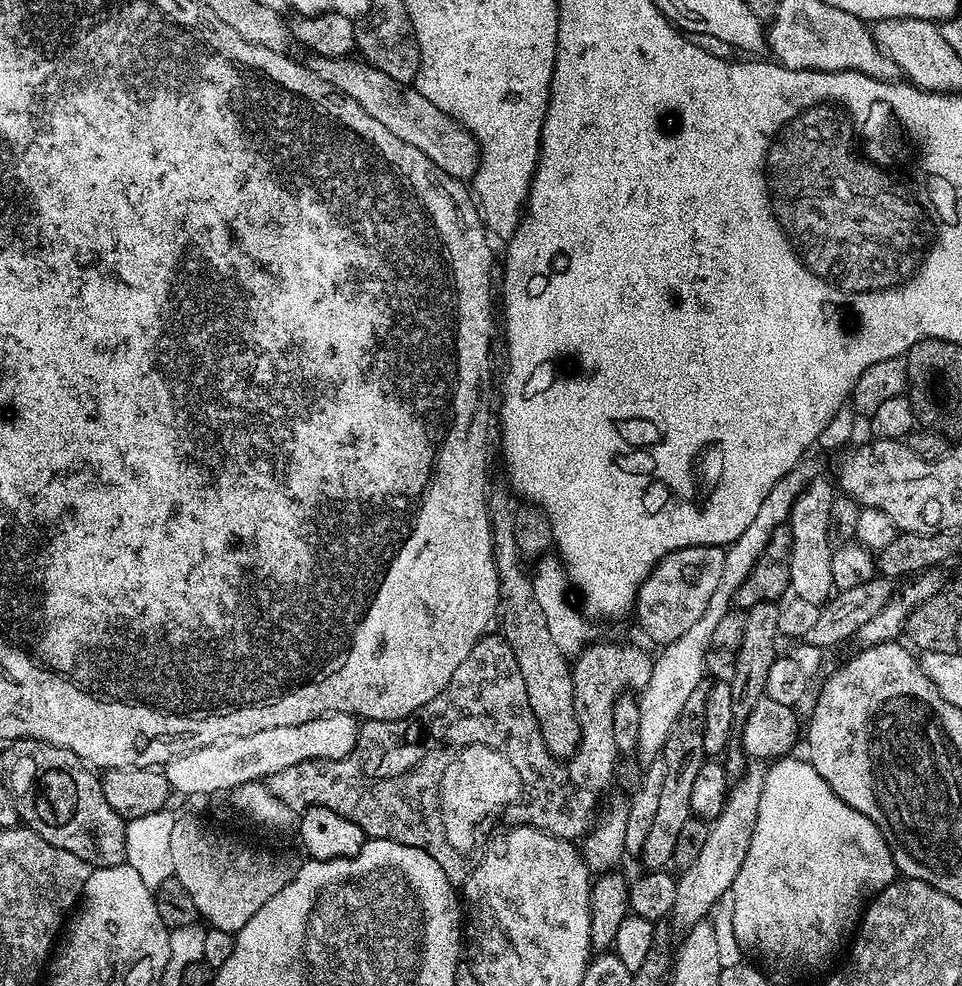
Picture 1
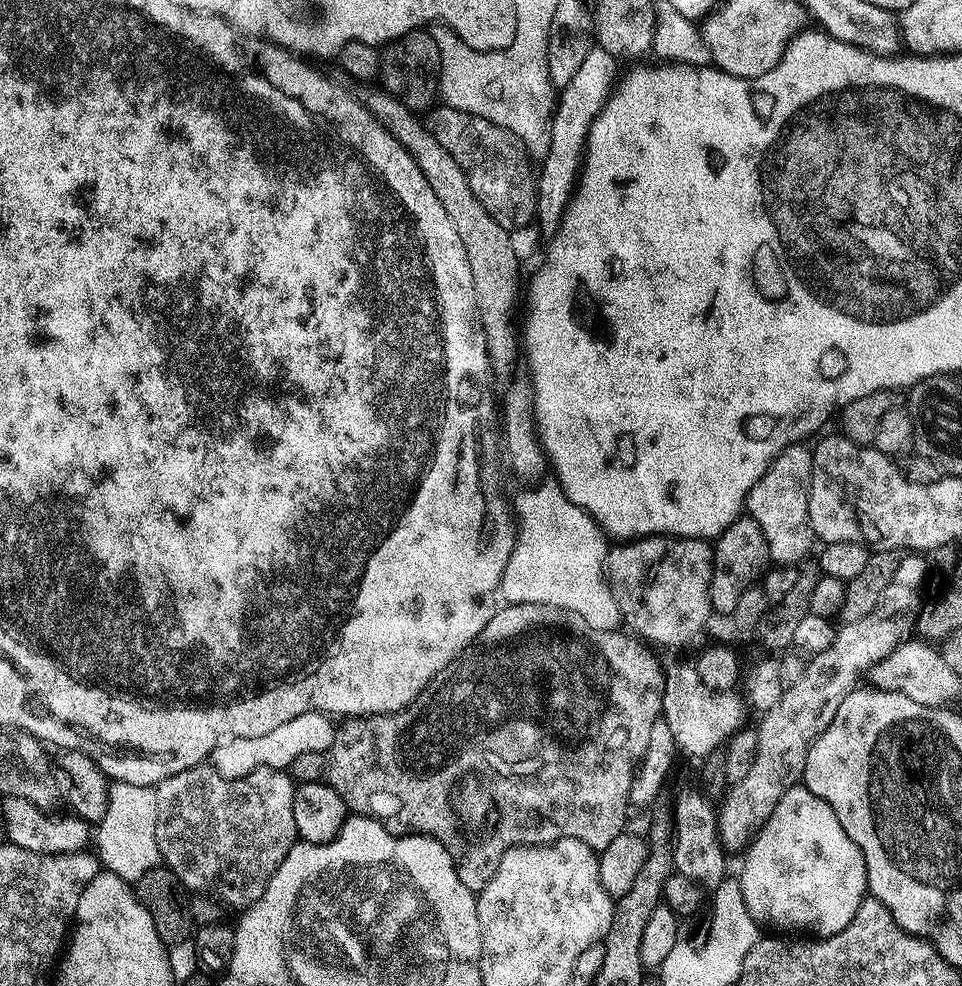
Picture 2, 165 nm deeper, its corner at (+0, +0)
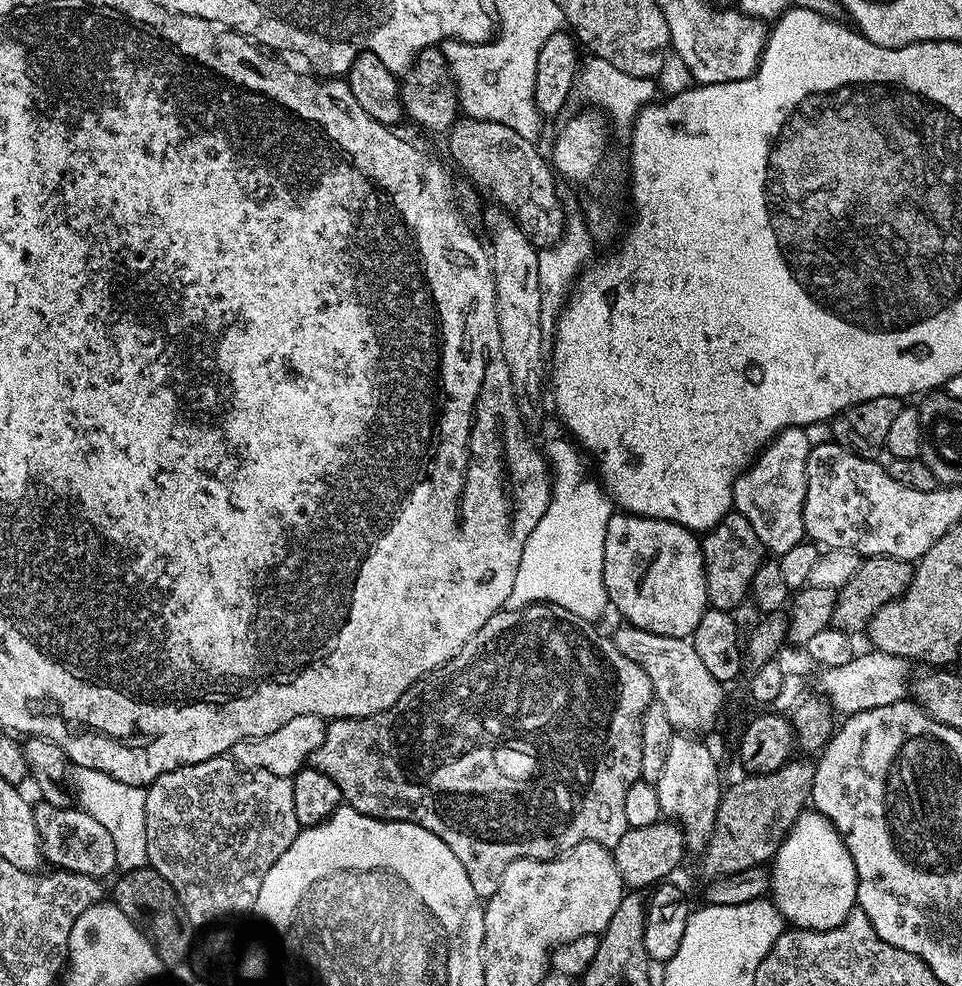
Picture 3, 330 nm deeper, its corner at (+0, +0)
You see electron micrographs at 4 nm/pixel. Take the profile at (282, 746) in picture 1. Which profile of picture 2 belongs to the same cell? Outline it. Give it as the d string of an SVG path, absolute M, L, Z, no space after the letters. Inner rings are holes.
M323 712L298 714L298 718L290 718L290 722L270 730L270 734L258 734L258 738L221 740L220 745L212 751L210 764L216 769L216 773L227 780L241 780L246 774L259 768L288 770L291 769L294 758L326 750L336 741L337 735L338 728L333 717Z

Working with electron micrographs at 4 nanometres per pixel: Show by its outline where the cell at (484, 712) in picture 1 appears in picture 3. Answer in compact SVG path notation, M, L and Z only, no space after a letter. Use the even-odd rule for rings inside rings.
M527 604L521 608L498 611L488 619L486 626L482 626L482 630L464 643L454 658L429 672L423 680L414 682L414 686L410 686L410 690L406 690L394 706L378 714L331 721L326 738L322 738L322 746L314 750L311 767L332 779L334 786L338 786L341 801L347 807L370 818L410 822L430 830L430 834L438 834L438 838L454 850L458 862L466 866L470 886L474 886L474 894L482 898L492 896L494 890L498 890L498 882L502 882L506 866L515 860L552 860L587 840L611 850L629 829L625 815L626 794L630 786L640 779L642 718L654 702L654 693L650 678L646 678L646 670L619 652L615 639L608 637L607 640L596 627L595 623L578 618L570 614L570 610L553 604Z

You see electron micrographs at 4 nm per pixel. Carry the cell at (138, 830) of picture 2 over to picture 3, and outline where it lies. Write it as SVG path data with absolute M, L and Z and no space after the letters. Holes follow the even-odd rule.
M76 768L74 776L75 774L76 788L80 791L79 807L83 808L86 814L90 814L90 818L95 818L99 824L106 826L110 838L114 838L117 869L126 873L147 865L145 789L118 782L118 778L110 778L110 774L93 768Z

